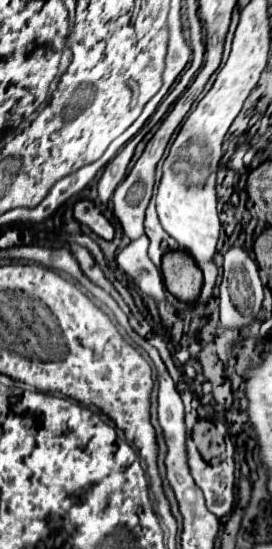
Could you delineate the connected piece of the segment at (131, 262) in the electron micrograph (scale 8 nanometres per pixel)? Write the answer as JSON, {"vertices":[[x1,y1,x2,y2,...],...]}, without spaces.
{"vertices":[[147,236,133,240,127,248,123,248,117,254,117,264,127,276,131,276,137,282,137,286,145,294,161,302,165,300,165,284,163,284,159,268,147,256,147,246,149,246]]}

